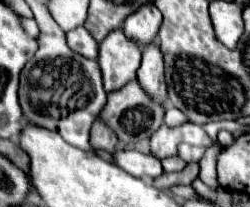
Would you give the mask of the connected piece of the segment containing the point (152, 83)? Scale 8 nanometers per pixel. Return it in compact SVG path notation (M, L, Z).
M153 43L143 49L141 67L137 71L137 81L141 83L147 95L153 95L153 99L157 99L157 103L167 101L167 87L165 87L165 77L163 77L163 57L161 57L159 45Z

